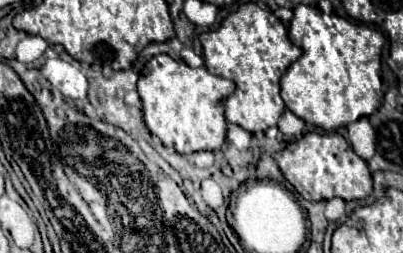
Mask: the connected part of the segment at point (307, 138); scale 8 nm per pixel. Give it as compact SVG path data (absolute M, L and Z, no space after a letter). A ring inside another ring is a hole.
M305 133L299 141L293 141L283 151L279 151L275 155L275 161L285 179L307 201L325 201L333 197L351 201L351 199L365 199L371 193L371 173L367 169L367 163L351 149L351 145L339 133Z

